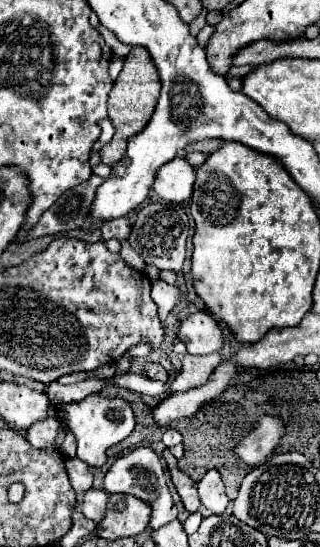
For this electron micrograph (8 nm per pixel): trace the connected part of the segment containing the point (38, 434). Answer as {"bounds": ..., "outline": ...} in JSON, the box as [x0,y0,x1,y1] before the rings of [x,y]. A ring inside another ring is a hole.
{"bounds":[28,419,62,449],"outline":[[[46,419],[28,429],[28,441],[30,441],[30,445],[34,445],[38,449],[50,449],[50,447],[56,449],[56,439],[58,439],[60,431],[62,429],[60,429],[58,419]]]}

